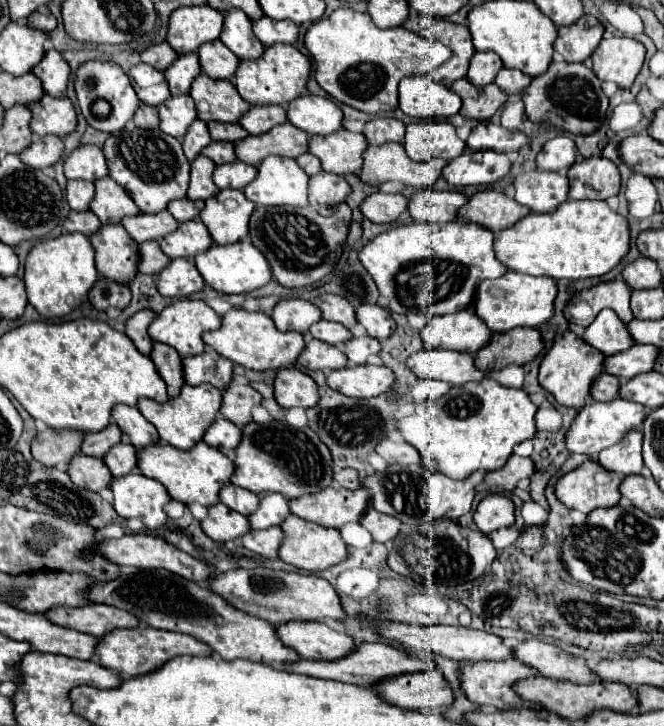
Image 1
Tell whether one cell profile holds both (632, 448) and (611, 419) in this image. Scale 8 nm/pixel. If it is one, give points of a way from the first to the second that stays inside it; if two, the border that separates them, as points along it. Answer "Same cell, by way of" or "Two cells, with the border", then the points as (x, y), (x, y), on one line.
Two cells, with the border (597, 458), (600, 451), (621, 442), (622, 437), (629, 434), (630, 431), (641, 429)

